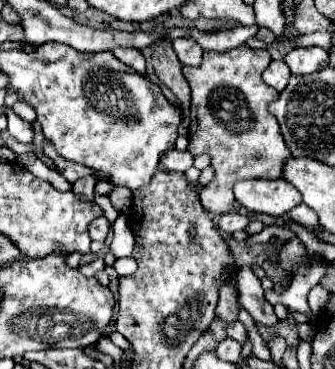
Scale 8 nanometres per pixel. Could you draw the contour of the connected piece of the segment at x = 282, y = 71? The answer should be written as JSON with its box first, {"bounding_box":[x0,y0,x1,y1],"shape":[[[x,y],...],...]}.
{"bounding_box":[263,61,291,91],"shape":[[[271,61],[271,65],[263,71],[263,81],[277,91],[283,91],[287,87],[289,77],[291,77],[291,73],[289,73],[289,67],[285,61]]]}

